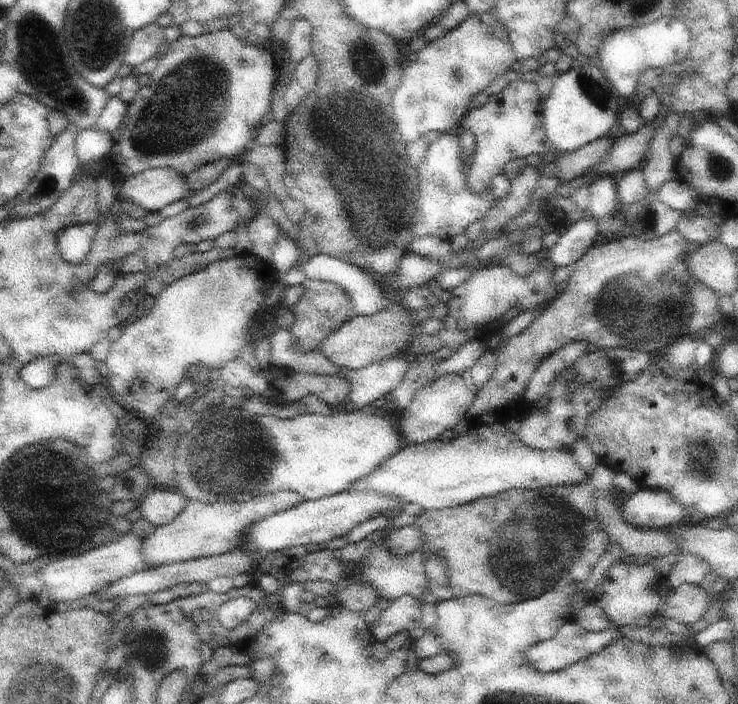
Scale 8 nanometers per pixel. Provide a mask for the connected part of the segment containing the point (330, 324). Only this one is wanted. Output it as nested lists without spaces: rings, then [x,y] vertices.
[[[305,280],[303,288],[305,288],[305,292],[303,292],[301,300],[293,306],[293,326],[289,326],[289,330],[291,330],[293,338],[297,340],[301,354],[307,354],[307,352],[317,352],[319,344],[323,340],[327,340],[331,334],[335,334],[347,320],[355,318],[357,312],[355,312],[355,306],[353,306],[349,294],[339,284]]]

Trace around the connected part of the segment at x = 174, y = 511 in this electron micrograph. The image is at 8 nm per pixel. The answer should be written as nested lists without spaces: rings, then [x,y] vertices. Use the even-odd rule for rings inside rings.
[[[153,486],[149,494],[139,502],[139,512],[143,520],[153,524],[155,528],[161,528],[177,520],[177,516],[181,516],[185,506],[187,506],[187,500],[181,492],[171,492],[171,490]]]

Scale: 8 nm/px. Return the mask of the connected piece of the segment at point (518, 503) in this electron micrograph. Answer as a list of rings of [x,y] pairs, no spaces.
[[[591,480],[575,486],[571,484],[541,490],[517,488],[457,508],[423,510],[415,518],[413,526],[417,526],[423,536],[421,552],[443,558],[453,598],[487,596],[499,604],[525,602],[551,590],[561,580],[561,576],[567,574],[569,568],[579,560],[581,550],[589,542],[589,536],[603,528],[595,508],[595,488]]]

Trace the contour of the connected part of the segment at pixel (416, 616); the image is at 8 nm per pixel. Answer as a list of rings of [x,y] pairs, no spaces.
[[[401,596],[387,610],[381,612],[377,622],[373,624],[371,638],[373,642],[385,642],[389,636],[397,632],[409,632],[421,626],[421,602],[413,596]]]

